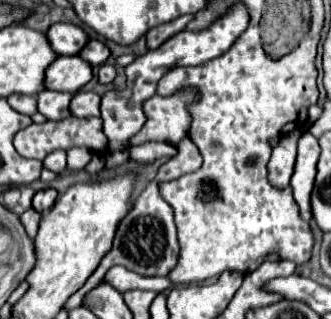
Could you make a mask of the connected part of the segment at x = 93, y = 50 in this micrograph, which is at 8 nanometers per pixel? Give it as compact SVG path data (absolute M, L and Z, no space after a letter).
M91 40L91 42L81 50L79 56L81 56L83 60L87 60L89 64L99 66L99 64L103 64L103 62L111 56L111 52L109 52L109 48L107 48L103 42L99 42L99 40Z

